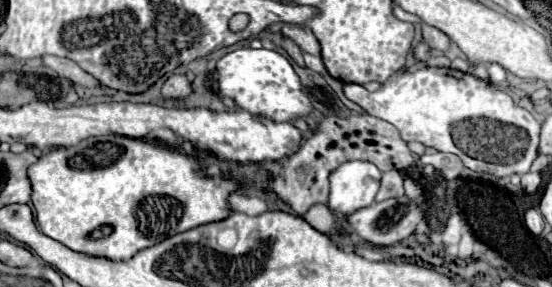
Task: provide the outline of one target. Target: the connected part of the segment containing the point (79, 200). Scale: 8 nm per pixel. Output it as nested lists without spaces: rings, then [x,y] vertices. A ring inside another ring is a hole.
[[[121,135],[89,137],[75,149],[51,149],[49,153],[41,155],[27,171],[33,189],[31,203],[35,209],[35,223],[43,235],[77,253],[105,257],[111,261],[131,259],[137,251],[157,245],[171,235],[211,221],[221,221],[229,215],[227,197],[237,189],[237,183],[223,179],[221,185],[215,185],[211,177],[199,175],[195,163],[197,161],[193,157],[175,153],[143,139],[129,139]]]

